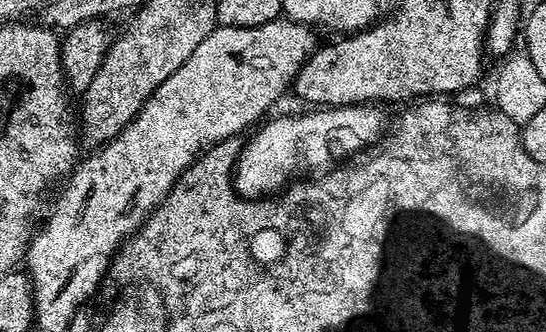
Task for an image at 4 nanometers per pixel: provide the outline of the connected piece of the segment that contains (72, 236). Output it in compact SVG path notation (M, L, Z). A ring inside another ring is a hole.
M288 18L270 20L252 28L216 26L193 50L185 64L153 90L153 98L145 102L143 109L115 137L108 139L107 145L96 156L78 165L78 175L72 178L71 191L63 199L63 207L55 214L46 235L30 243L25 252L25 268L35 293L35 306L43 304L43 312L47 312L51 294L59 290L63 290L59 304L63 304L64 299L82 300L87 304L87 292L97 292L99 283L104 283L115 240L127 236L143 216L151 217L163 203L171 192L171 176L191 160L195 144L207 144L207 140L216 140L219 144L219 136L227 136L227 132L235 134L235 128L246 133L252 127L251 116L262 121L282 98L283 91L292 87L301 66L316 51L317 43L311 32L314 31L308 25Z

